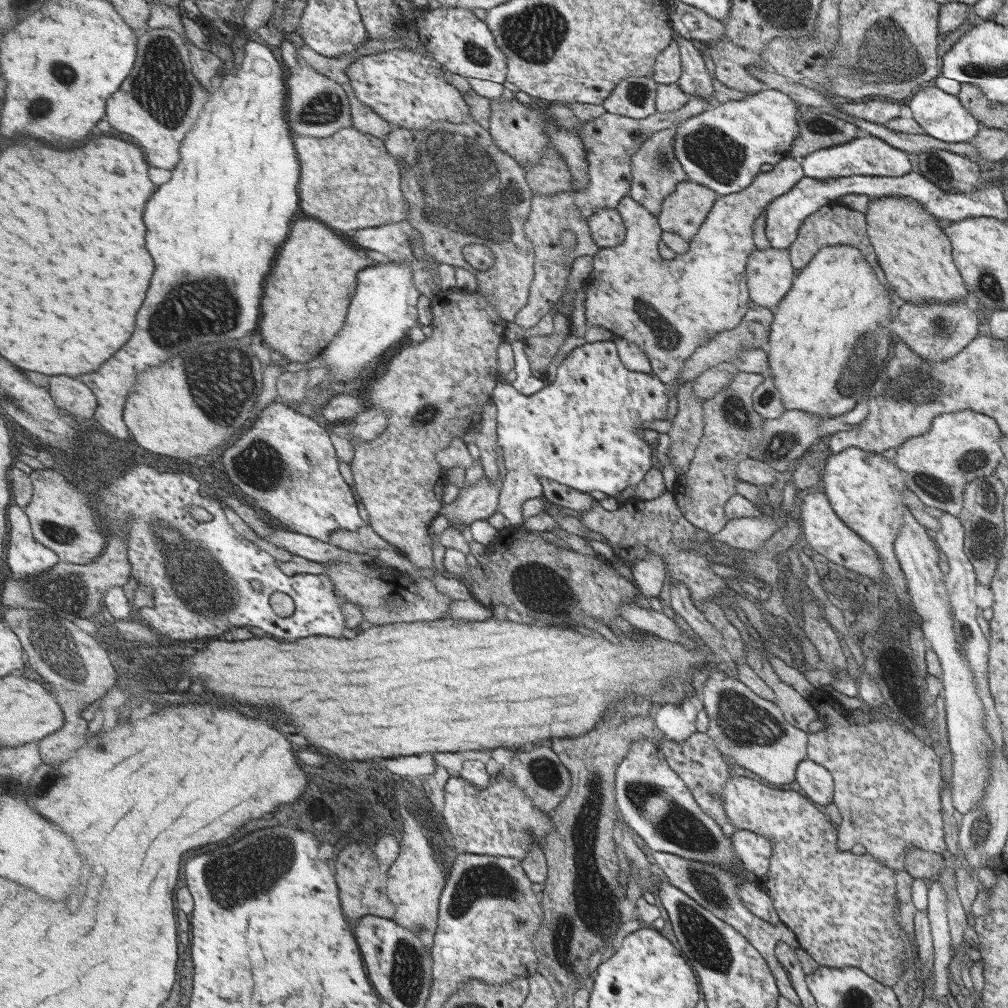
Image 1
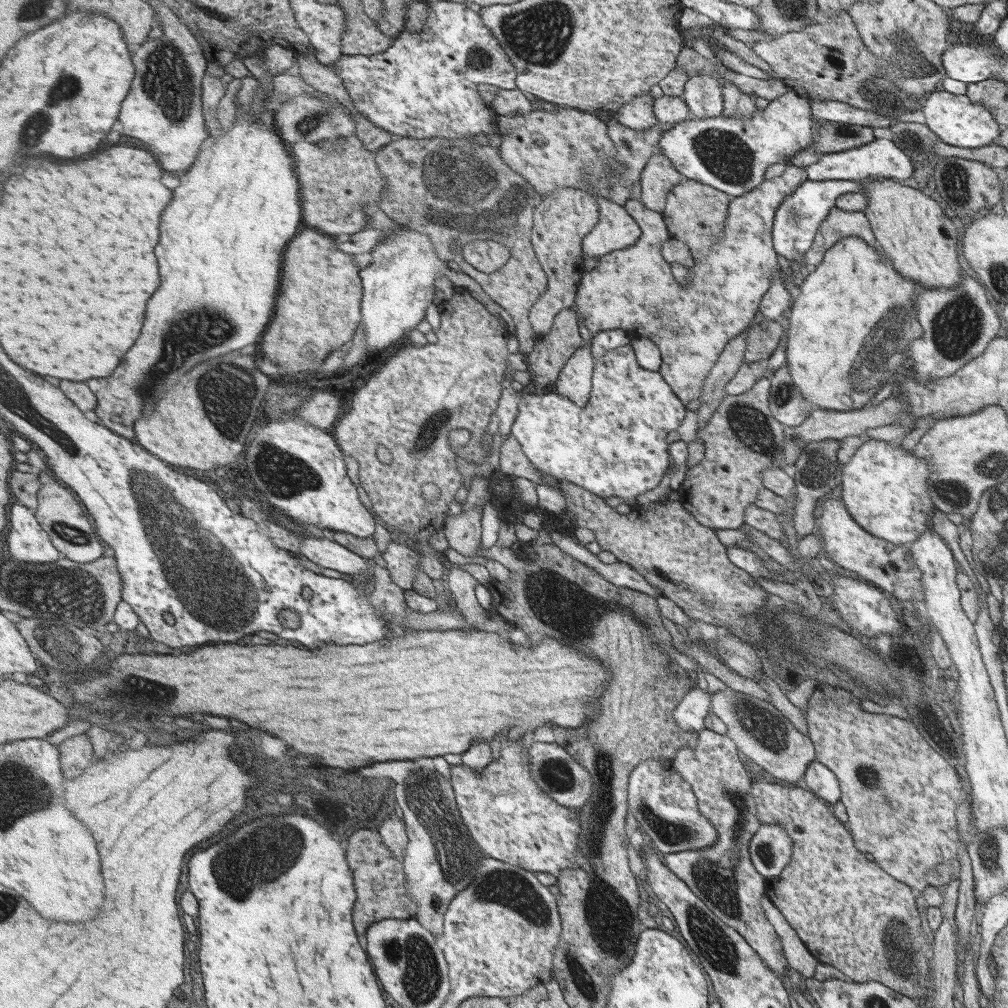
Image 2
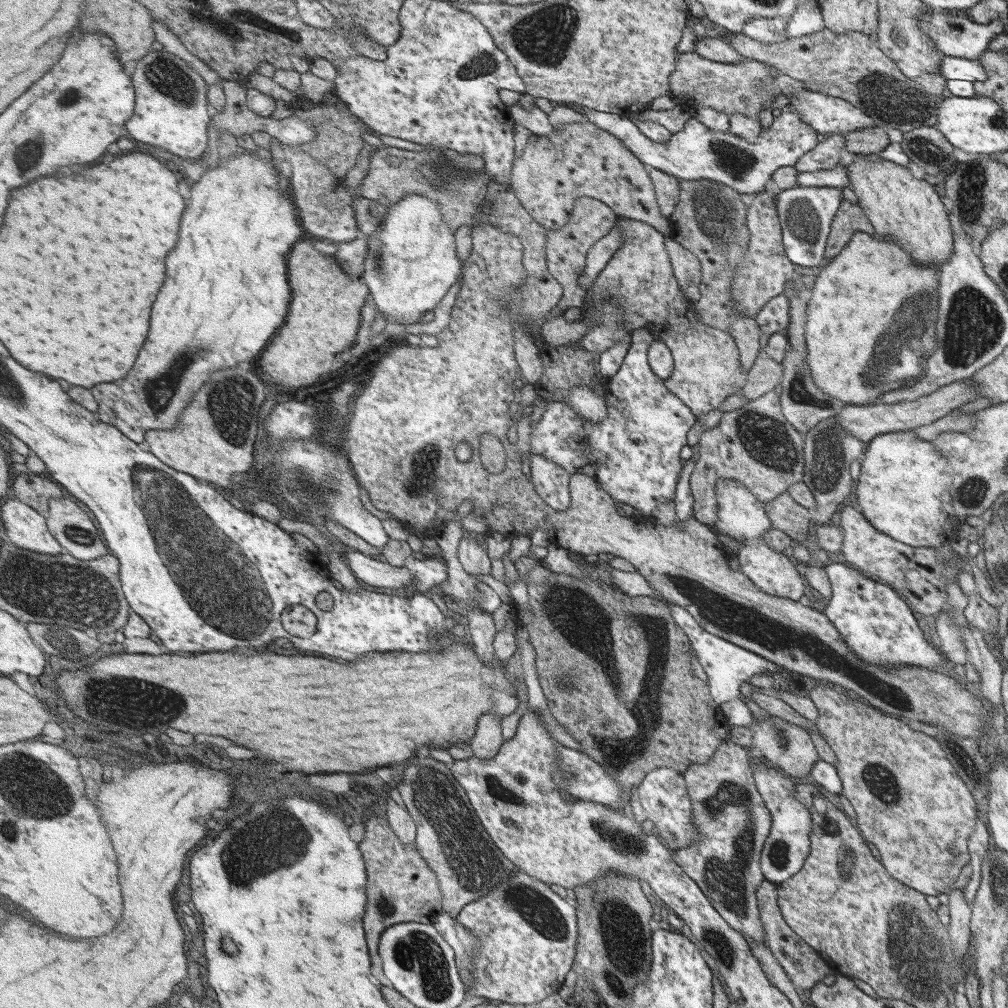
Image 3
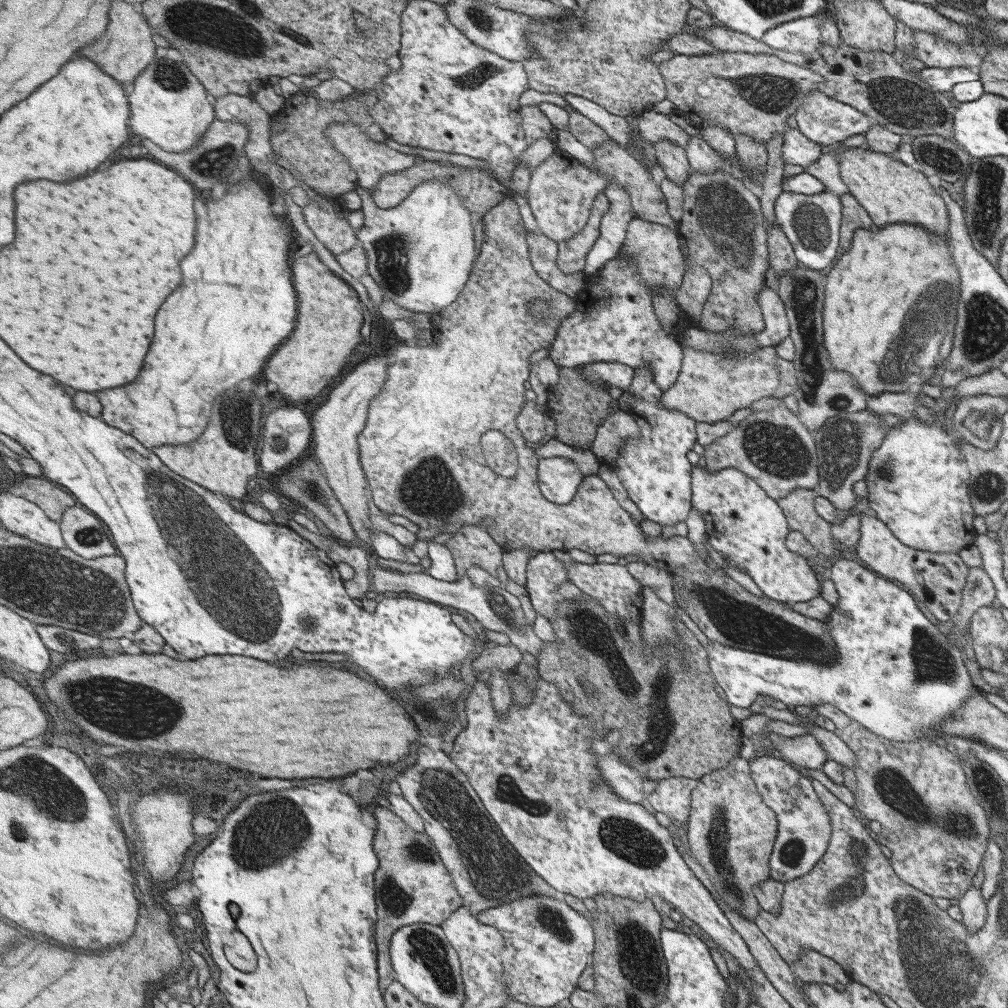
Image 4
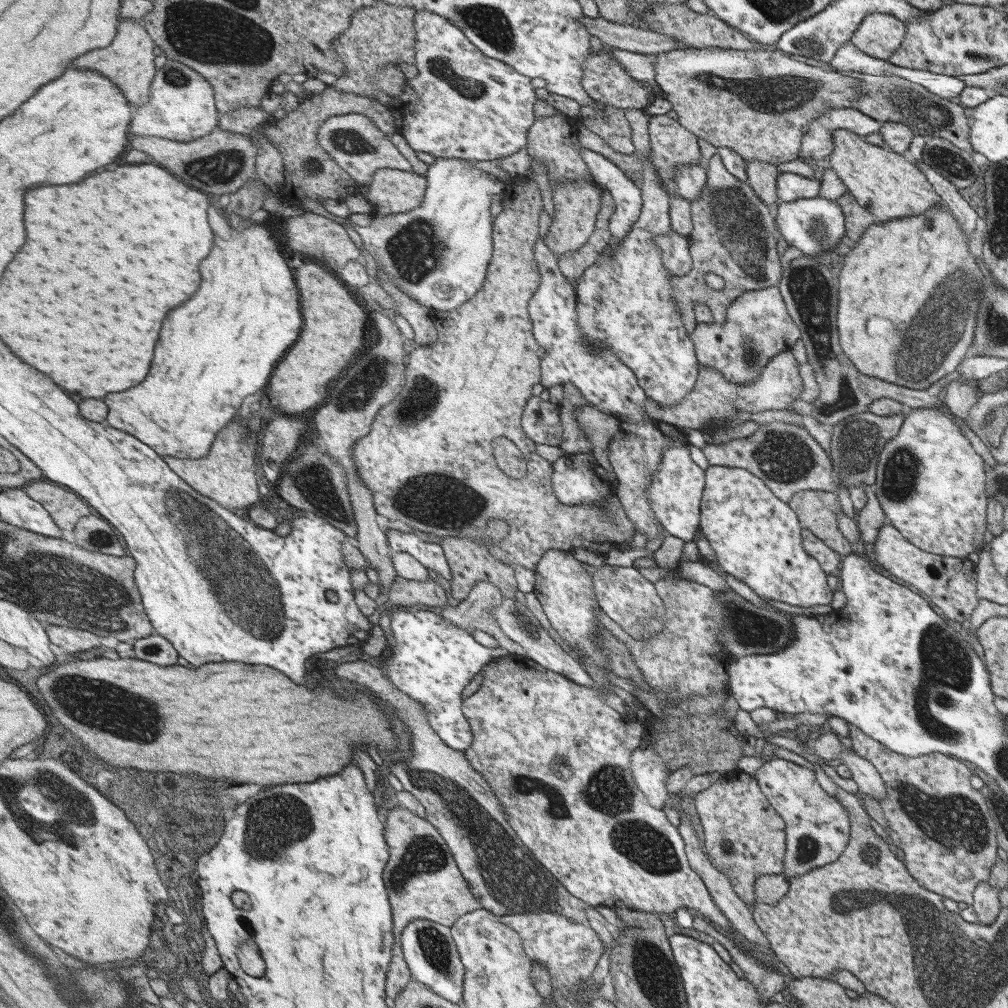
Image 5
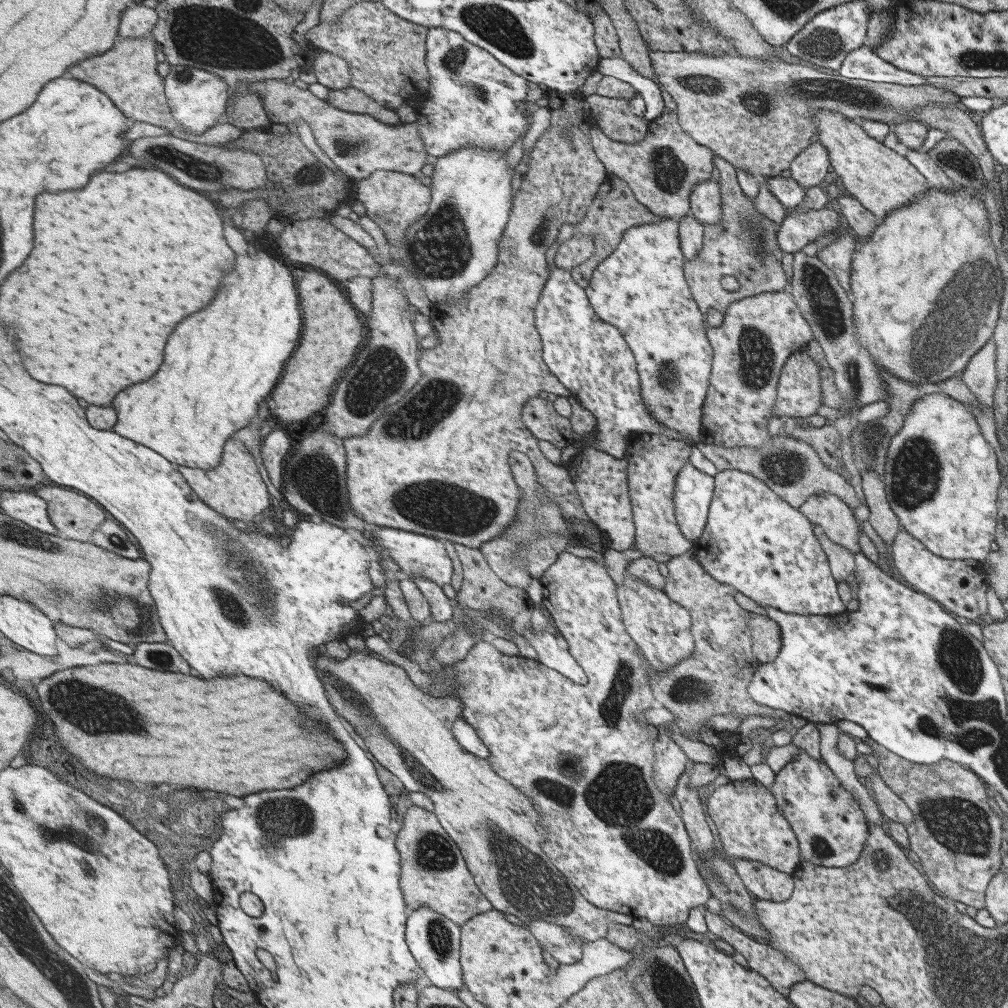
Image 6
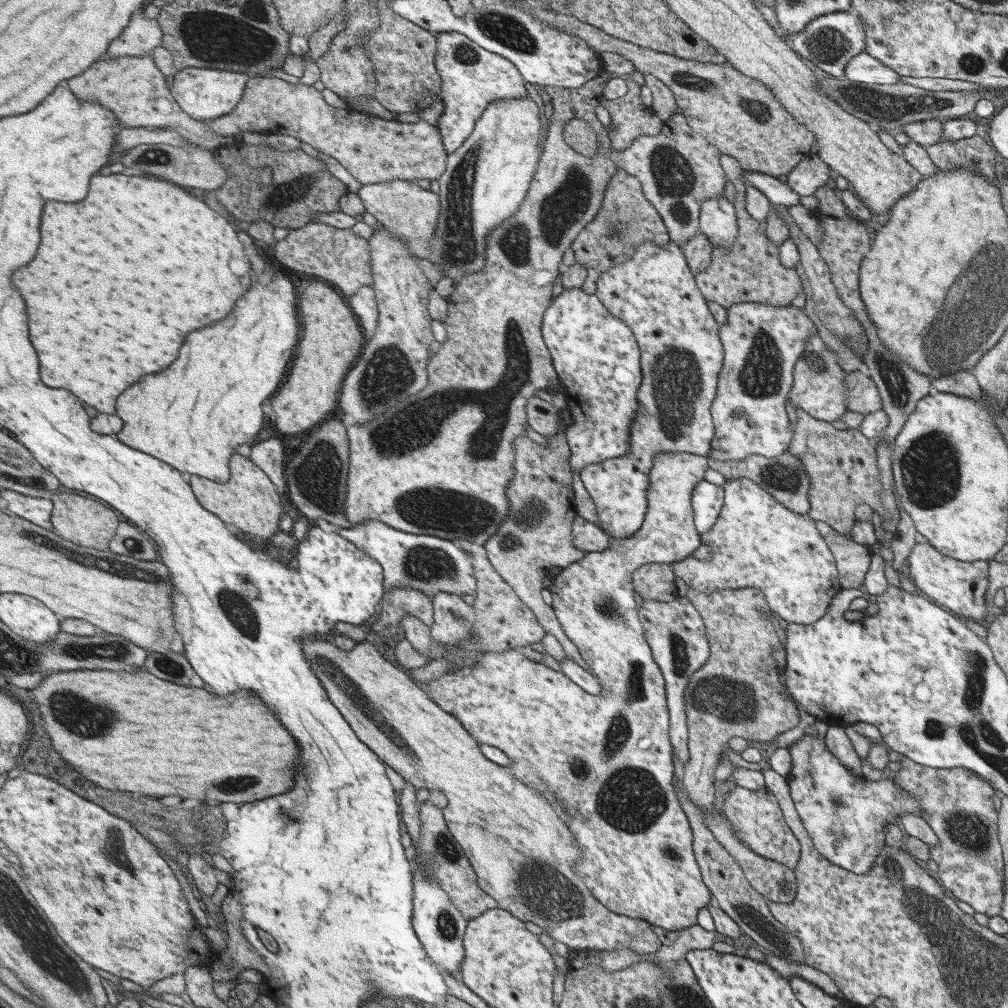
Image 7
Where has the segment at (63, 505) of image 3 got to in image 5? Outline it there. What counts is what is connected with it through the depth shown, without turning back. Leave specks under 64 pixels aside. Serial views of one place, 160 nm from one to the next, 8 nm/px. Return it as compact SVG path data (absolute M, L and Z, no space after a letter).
M84 516L77 524L75 543L91 552L113 556L127 556L123 533L101 516Z

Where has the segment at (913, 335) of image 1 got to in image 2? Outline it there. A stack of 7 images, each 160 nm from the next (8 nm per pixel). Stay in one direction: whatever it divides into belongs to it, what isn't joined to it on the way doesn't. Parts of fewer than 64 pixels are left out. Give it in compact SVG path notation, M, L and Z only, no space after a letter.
M963 275L962 282L951 288L923 289L917 298L918 320L923 335L911 341L908 349L910 368L919 375L923 384L935 378L945 378L958 372L969 360L982 355L997 337L1001 322L989 306L985 287L978 278Z

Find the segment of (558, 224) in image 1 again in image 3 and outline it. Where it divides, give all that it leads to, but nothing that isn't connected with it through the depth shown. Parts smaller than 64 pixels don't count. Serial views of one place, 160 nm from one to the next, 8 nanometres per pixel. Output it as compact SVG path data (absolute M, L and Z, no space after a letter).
M581 197L574 202L570 212L569 222L559 230L549 230L546 249L548 250L548 267L553 278L562 285L562 298L558 300L557 306L550 310L551 317L555 318L565 309L583 306L585 291L578 285L578 278L585 268L587 251L592 244L603 238L609 229L617 223L616 215L606 204L594 198Z

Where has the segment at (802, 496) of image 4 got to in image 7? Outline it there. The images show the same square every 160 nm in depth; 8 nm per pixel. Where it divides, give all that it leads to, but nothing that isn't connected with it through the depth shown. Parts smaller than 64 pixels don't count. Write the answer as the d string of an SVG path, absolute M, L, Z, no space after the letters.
M796 409L794 438L788 453L799 459L809 479L807 500L810 504L807 516L814 521L828 524L841 536L851 539L851 527L857 520L855 507L865 504L880 517L888 516L879 493L883 486L877 472L877 456L869 439L858 430L837 430L822 420L817 420L801 409Z

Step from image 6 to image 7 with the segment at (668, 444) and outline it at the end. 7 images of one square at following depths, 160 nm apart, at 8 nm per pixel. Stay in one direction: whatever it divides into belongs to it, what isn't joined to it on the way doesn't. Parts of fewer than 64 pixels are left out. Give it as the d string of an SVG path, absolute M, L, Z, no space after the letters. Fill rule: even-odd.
M660 452L654 457L654 468L651 468L650 473L650 486L646 488L646 499L648 500L648 507L646 510L646 516L643 519L642 526L639 527L637 532L633 535L629 535L627 538L613 538L610 532L607 532L607 541L609 544L609 550L613 550L613 558L603 558L603 551L601 552L589 552L583 555L583 558L572 562L569 566L562 568L557 574L550 577L551 586L549 590L553 595L551 601L551 608L562 628L562 631L566 634L569 640L577 647L582 659L590 666L593 671L593 676L598 680L600 684L600 693L591 694L585 692L579 685L576 685L570 677L566 677L561 671L555 671L549 668L545 663L535 663L533 660L529 660L527 656L523 656L521 652L517 650L505 650L503 652L485 652L480 660L475 662L474 666L469 668L460 668L460 670L454 671L451 674L445 673L438 679L431 681L428 684L424 684L423 687L429 692L432 699L441 707L446 709L447 712L453 716L457 716L462 721L463 726L479 741L483 744L489 744L496 746L506 752L514 762L521 764L523 768L527 768L525 772L531 770L531 764L533 762L539 762L541 760L541 750L543 754L547 756L547 748L551 744L551 778L553 774L559 774L561 778L557 780L551 780L551 796L555 800L559 800L565 808L565 812L573 818L573 822L569 822L569 828L571 832L575 832L575 840L577 844L583 848L583 860L575 866L575 872L578 878L585 880L585 886L591 890L591 893L602 904L606 905L611 912L619 913L623 916L639 919L649 924L660 926L668 931L684 929L695 925L695 914L699 908L707 906L709 902L709 890L703 886L701 882L701 876L699 876L699 870L697 870L697 864L693 860L693 852L691 852L691 830L689 830L689 824L679 808L679 802L675 800L675 794L671 790L671 747L669 742L665 746L659 746L653 748L649 744L649 748L643 748L641 742L645 742L645 738L649 738L649 730L635 724L635 714L631 714L629 710L629 704L635 704L637 700L647 700L647 708L641 706L641 710L649 710L649 718L655 718L655 728L667 732L669 736L669 717L666 705L664 680L657 663L653 660L651 649L643 636L644 630L639 622L637 616L637 604L633 600L633 574L634 570L637 570L642 564L651 563L671 563L682 558L685 558L688 554L691 554L700 545L700 535L696 531L693 524L693 513L691 508L691 493L692 488L700 480L703 480L703 474L708 468L707 459L697 454L689 454L688 452ZM565 758L571 758L573 760L579 760L579 768L577 768L577 776L569 776L565 782L563 782L563 762Z

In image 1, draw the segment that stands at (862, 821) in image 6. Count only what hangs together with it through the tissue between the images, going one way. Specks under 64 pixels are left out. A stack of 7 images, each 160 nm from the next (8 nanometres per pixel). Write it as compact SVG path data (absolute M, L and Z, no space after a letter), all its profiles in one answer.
M738 830L731 835L730 843L744 870L756 878L766 875L770 869L770 857L773 855L773 846L766 837Z

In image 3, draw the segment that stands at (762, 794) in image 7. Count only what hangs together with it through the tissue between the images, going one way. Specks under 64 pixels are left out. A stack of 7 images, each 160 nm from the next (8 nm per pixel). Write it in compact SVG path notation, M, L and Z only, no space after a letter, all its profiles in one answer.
M725 740L715 745L711 756L713 758L705 764L690 764L681 774L687 776L690 800L695 800L699 840L675 850L673 858L731 929L757 944L764 944L766 936L762 930L757 888L765 882L761 853L773 822L753 786L754 778L751 778L745 750Z

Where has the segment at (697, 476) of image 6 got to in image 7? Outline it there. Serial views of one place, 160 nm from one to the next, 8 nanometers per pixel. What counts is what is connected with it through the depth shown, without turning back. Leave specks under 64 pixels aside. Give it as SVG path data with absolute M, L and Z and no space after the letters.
M700 480L692 488L691 508L693 524L700 535L707 532L720 514L723 504L723 489L715 484Z

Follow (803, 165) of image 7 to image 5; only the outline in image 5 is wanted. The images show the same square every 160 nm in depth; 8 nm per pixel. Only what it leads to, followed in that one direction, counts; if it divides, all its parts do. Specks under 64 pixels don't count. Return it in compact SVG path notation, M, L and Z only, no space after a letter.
M830 108L810 123L807 135L802 136L802 158L816 161L825 158L833 148L831 135L835 130L849 130L854 134L867 136L881 129L881 121L869 118L866 114L847 108Z

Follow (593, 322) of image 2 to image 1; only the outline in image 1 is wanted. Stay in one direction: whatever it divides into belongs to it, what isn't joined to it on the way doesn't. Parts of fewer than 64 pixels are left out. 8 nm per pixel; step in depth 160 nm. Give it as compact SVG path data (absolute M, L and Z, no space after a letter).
M788 156L772 165L771 170L759 172L745 190L730 195L719 195L705 222L688 243L688 249L683 254L675 254L670 260L661 258L657 253L657 241L660 240L663 231L657 217L638 201L625 195L614 208L625 225L625 238L617 246L598 249L592 256L592 271L583 285L583 308L587 325L601 326L613 333L615 338L633 341L639 349L649 355L654 375L662 384L675 385L680 372L683 372L683 365L697 347L709 342L717 333L735 328L743 319L748 309L747 300L750 299L746 275L747 258L751 252L758 250L751 239L753 222L771 201L791 190L791 187L804 176L799 160Z

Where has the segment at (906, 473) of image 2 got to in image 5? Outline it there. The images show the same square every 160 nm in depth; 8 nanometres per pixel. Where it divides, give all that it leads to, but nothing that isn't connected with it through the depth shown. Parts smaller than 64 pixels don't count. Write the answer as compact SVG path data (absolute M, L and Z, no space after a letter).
M942 404L935 408L907 410L898 433L884 444L877 456L875 482L871 486L886 518L889 518L891 525L897 528L911 544L939 556L965 559L983 544L985 508L987 508L985 464L973 452L969 442L963 438L959 426L951 420L951 415L952 412Z

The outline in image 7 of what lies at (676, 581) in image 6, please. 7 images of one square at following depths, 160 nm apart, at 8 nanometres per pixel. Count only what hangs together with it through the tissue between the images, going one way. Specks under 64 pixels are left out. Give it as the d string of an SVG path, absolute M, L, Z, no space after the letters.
M754 588L719 589L705 594L688 589L685 598L700 614L705 622L706 637L710 642L708 661L698 668L690 677L684 690L687 723L688 757L683 763L681 783L693 808L703 816L712 812L713 802L713 770L717 766L717 758L723 752L723 746L733 736L741 736L745 740L769 742L778 734L787 732L799 724L803 724L803 712L799 712L799 704L786 696L787 685L783 680L783 665L775 662L773 650L777 644L777 628L775 614L771 616L771 608L767 608L766 597L756 594Z

